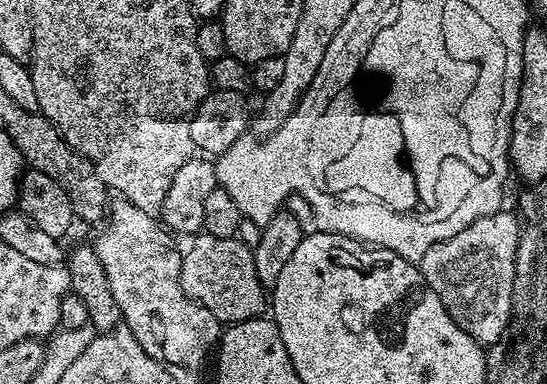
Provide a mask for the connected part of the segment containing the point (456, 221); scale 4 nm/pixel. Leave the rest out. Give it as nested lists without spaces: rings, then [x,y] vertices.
[[[496,178],[484,180],[473,188],[471,198],[466,199],[465,204],[457,208],[457,213],[451,218],[449,224],[447,222],[431,222],[430,225],[410,223],[405,216],[396,215],[391,210],[387,210],[387,206],[375,204],[347,206],[346,203],[342,203],[341,212],[337,212],[337,220],[341,220],[341,224],[337,224],[337,232],[356,240],[363,240],[365,243],[379,248],[390,248],[395,250],[395,254],[399,254],[403,258],[419,262],[431,246],[459,234],[459,230],[467,230],[467,226],[471,226],[471,222],[475,222],[479,218],[502,211],[504,204],[501,203],[504,200],[504,182],[496,180]]]

